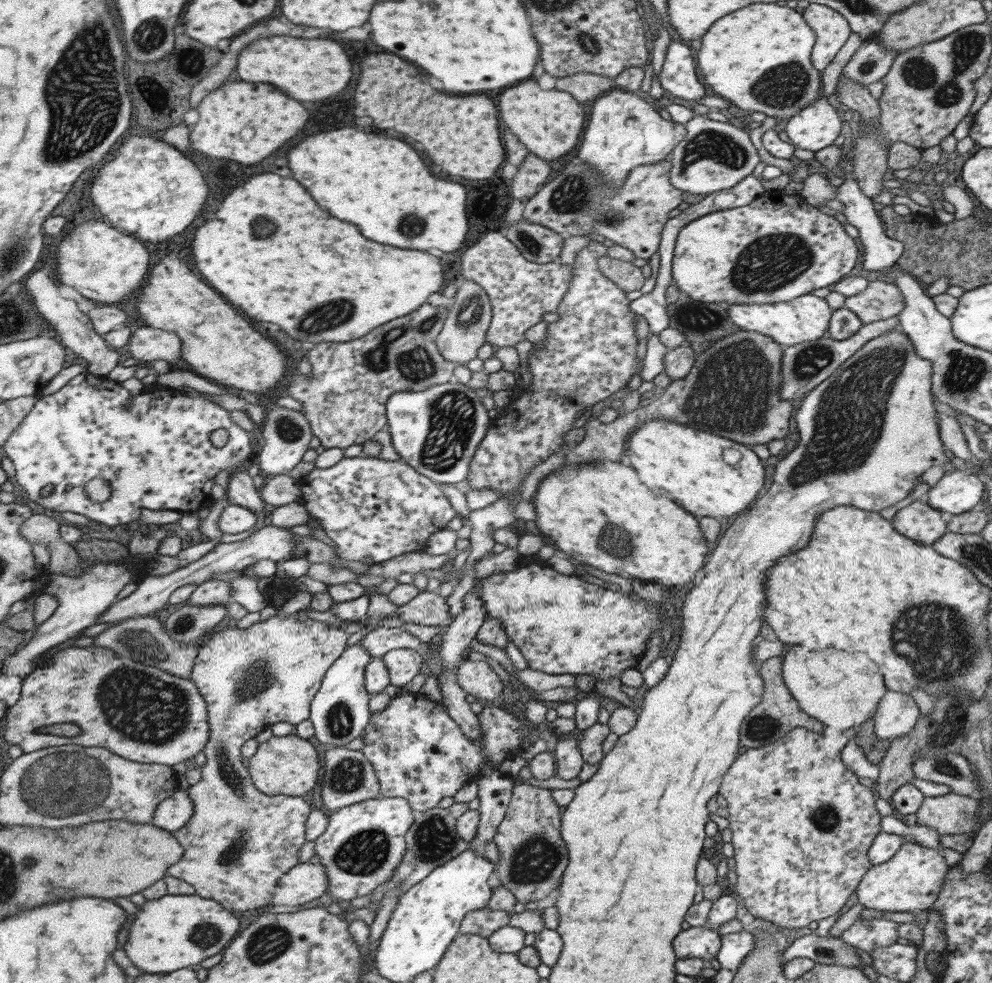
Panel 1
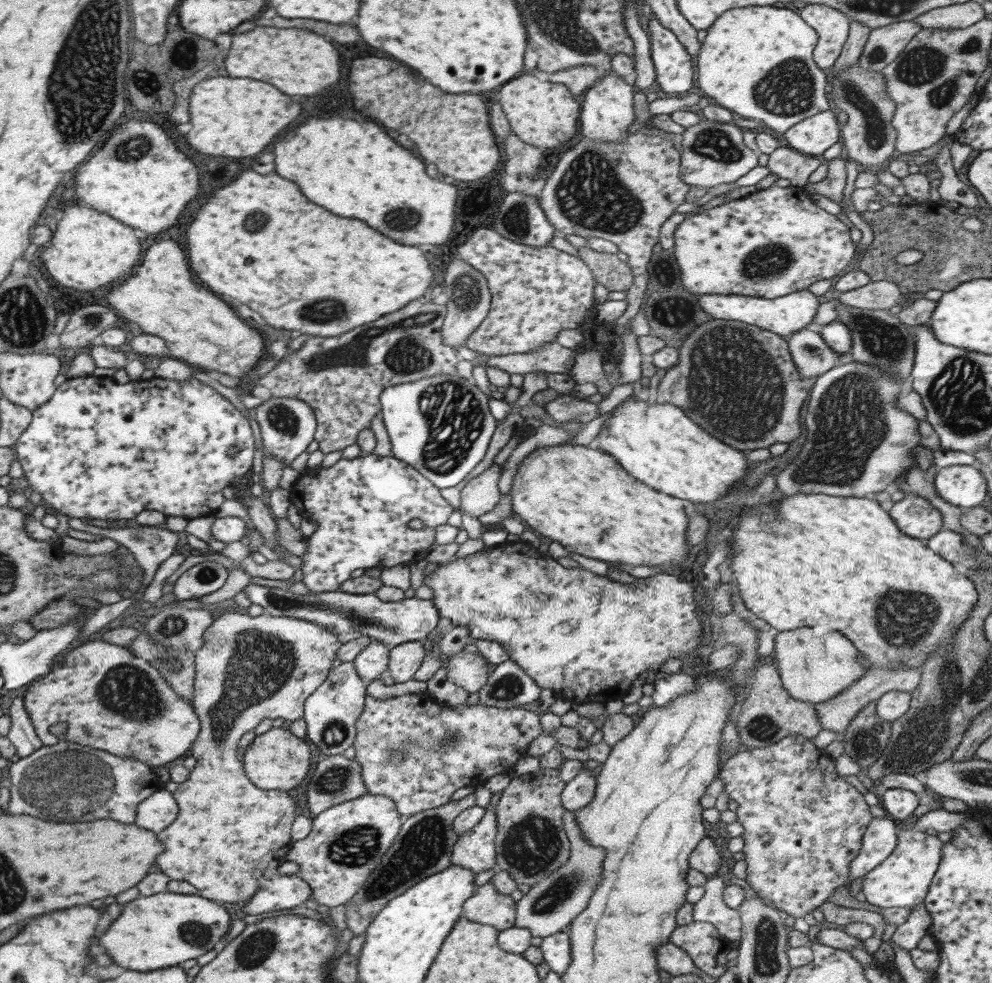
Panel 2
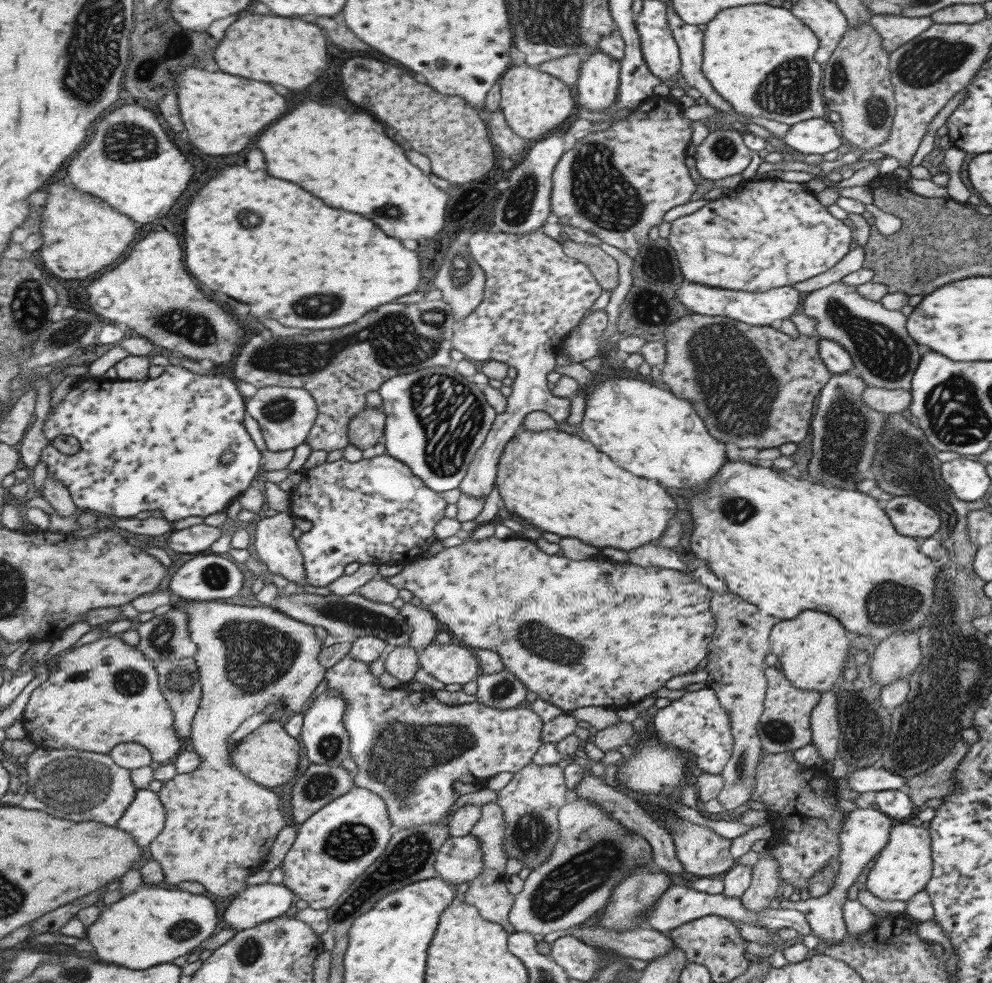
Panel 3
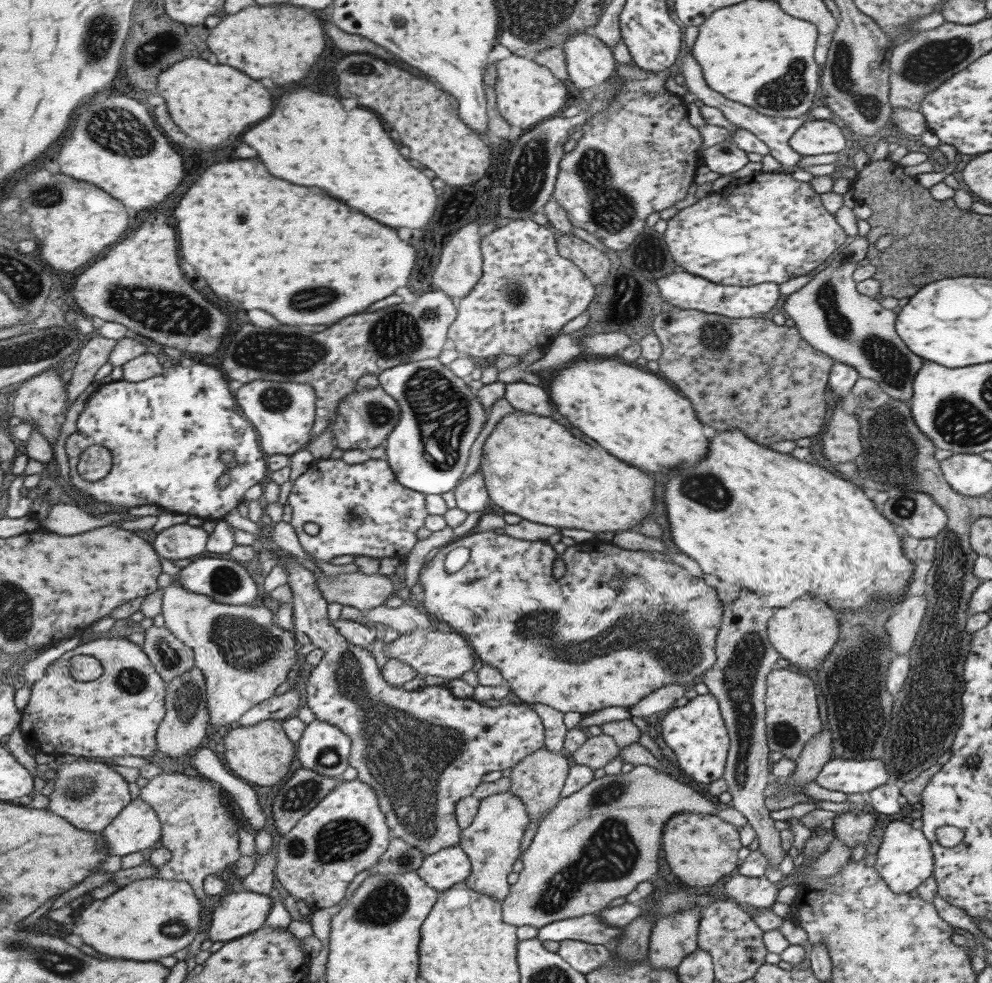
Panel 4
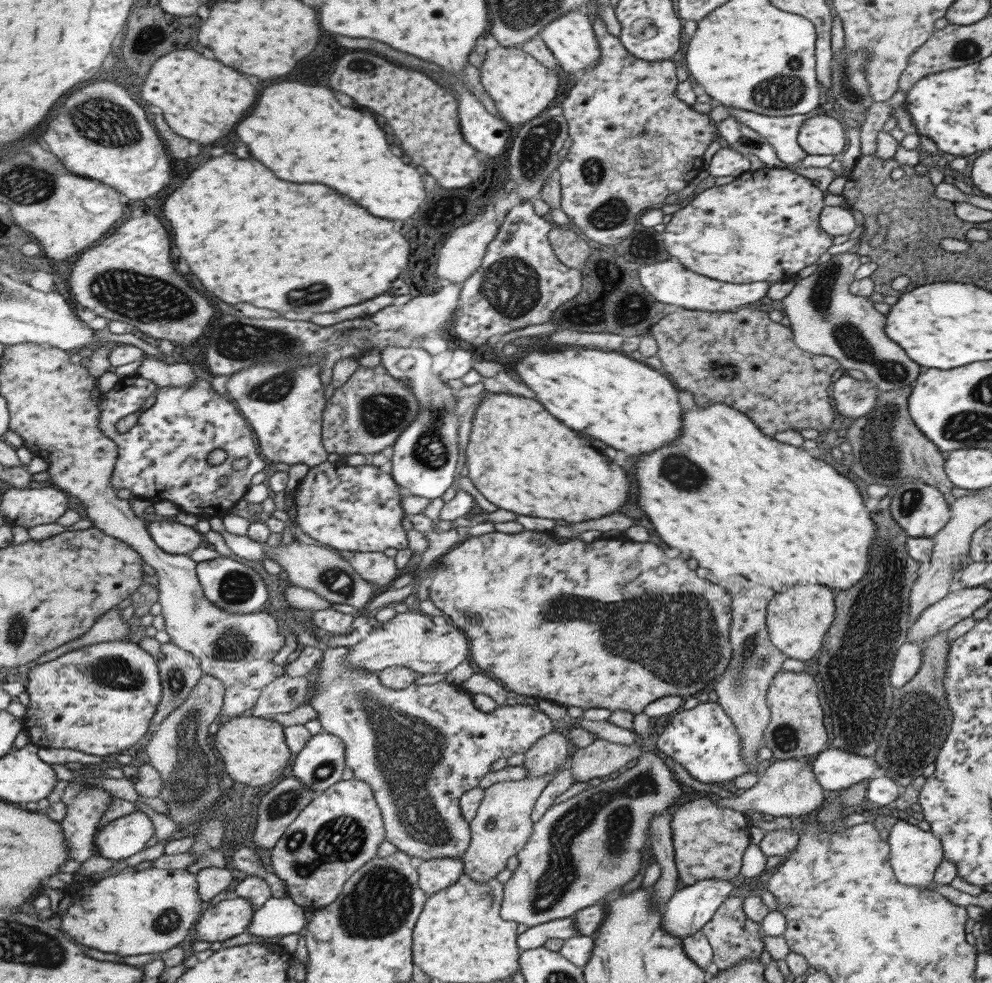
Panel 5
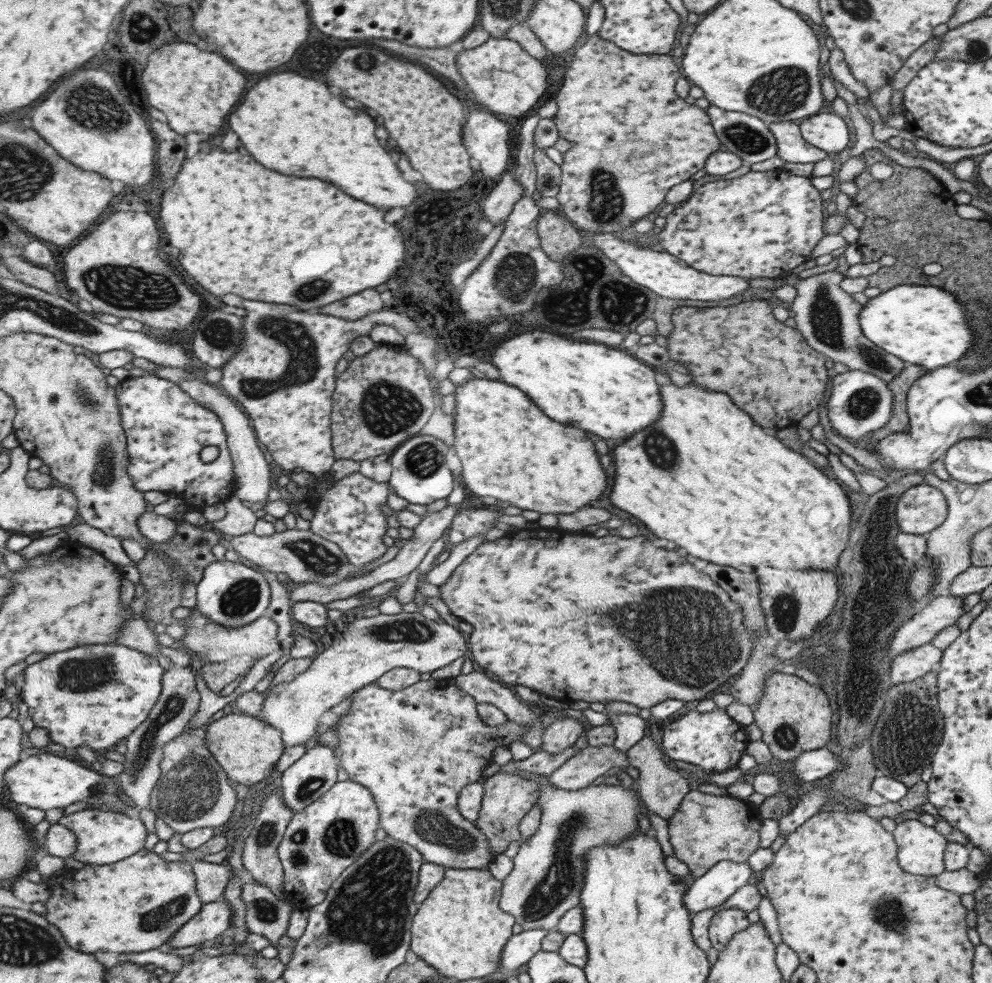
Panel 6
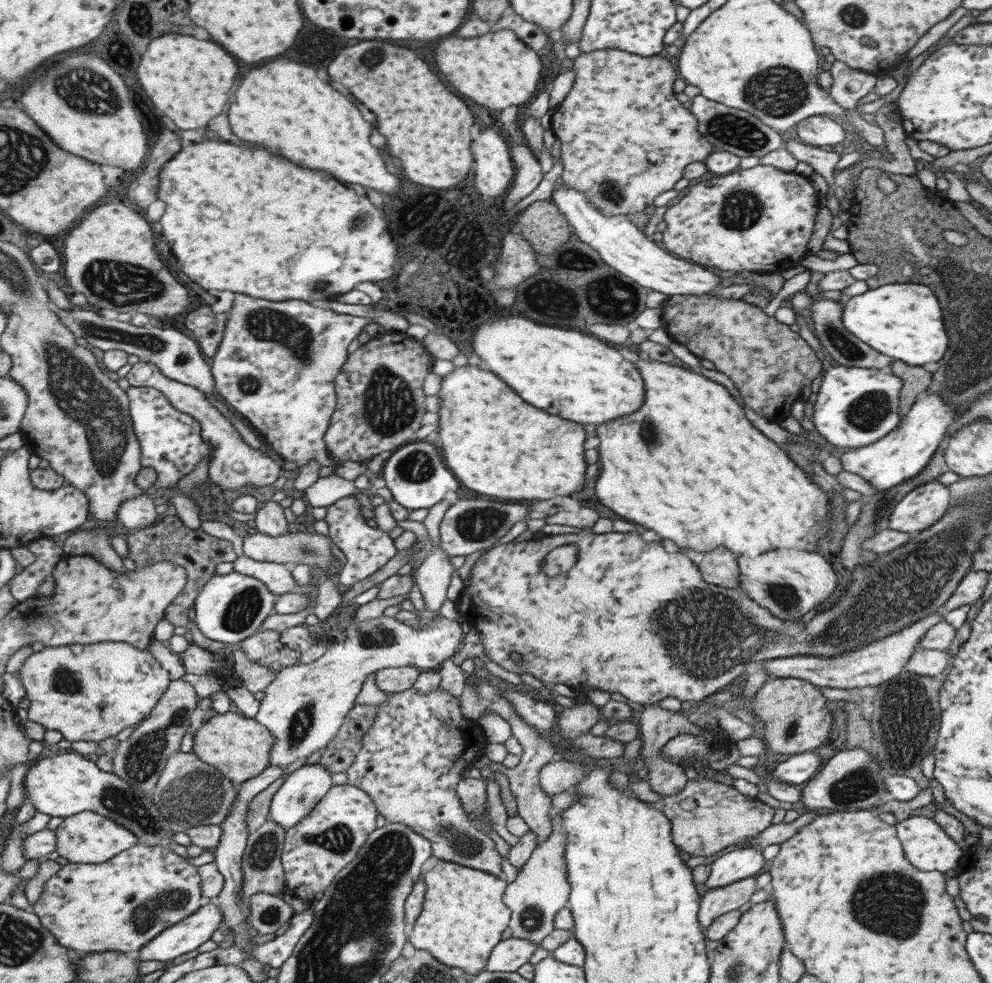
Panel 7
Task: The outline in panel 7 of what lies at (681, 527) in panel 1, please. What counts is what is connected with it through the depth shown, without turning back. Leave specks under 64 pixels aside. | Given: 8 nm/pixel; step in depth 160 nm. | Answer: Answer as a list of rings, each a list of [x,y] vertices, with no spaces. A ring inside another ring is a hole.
[[[476,361],[442,376],[437,392],[439,410],[439,442],[441,454],[455,478],[467,488],[484,498],[494,498],[504,502],[549,500],[554,496],[571,496],[581,490],[585,482],[586,460],[583,458],[584,428],[579,424],[537,410],[525,404],[518,394],[513,394],[500,378],[492,372],[476,367]]]

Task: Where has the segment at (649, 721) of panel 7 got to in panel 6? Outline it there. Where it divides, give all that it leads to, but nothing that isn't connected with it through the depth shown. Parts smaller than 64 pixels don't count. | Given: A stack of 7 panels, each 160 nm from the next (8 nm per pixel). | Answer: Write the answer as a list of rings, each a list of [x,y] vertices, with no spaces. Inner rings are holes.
[[[643,737],[635,742],[631,748],[626,750],[628,764],[637,768],[638,777],[635,780],[637,784],[638,796],[640,797],[642,808],[657,814],[668,821],[677,810],[681,799],[693,787],[687,776],[679,769],[667,766],[663,761],[661,751],[657,748],[655,741],[651,737]]]

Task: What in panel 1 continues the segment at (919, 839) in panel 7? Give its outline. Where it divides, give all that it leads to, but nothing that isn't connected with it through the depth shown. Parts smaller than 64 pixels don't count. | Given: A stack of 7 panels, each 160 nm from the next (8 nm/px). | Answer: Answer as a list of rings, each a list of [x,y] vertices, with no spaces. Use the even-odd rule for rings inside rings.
[[[904,841],[889,860],[872,865],[861,877],[856,889],[857,902],[863,908],[881,912],[920,912],[936,902],[947,870],[941,851]]]

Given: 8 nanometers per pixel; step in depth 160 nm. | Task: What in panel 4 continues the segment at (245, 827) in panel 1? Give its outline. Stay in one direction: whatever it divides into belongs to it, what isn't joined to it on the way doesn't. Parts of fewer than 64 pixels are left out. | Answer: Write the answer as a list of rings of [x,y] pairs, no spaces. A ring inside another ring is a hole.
[[[169,558],[161,559],[164,572],[176,578],[173,585],[167,586],[163,592],[162,616],[164,624],[171,632],[177,635],[186,646],[189,646],[195,654],[195,667],[203,670],[205,675],[205,706],[209,713],[209,726],[227,726],[259,705],[261,701],[268,700],[275,692],[282,689],[282,683],[289,678],[289,670],[297,670],[299,686],[307,677],[311,666],[302,660],[303,656],[297,654],[297,645],[294,640],[294,632],[288,632],[273,623],[270,610],[263,606],[252,606],[249,604],[229,605],[225,603],[212,602],[203,594],[189,591],[183,587],[180,580],[180,572],[183,567],[177,567]],[[164,773],[149,780],[140,789],[143,797],[160,816],[162,822],[162,846],[168,848],[173,858],[171,864],[159,868],[157,878],[183,880],[196,890],[198,897],[205,902],[204,880],[210,874],[220,876],[230,874],[232,866],[242,854],[238,851],[238,826],[234,818],[220,801],[220,785],[216,782],[173,773],[169,778]]]

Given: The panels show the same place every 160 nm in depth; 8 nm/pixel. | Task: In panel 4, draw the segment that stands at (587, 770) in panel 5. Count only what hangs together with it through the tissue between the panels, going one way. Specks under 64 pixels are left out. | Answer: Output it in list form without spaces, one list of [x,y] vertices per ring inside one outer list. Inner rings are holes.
[[[606,734],[591,736],[569,756],[571,764],[582,764],[591,770],[603,768],[609,760],[617,756],[620,748]]]

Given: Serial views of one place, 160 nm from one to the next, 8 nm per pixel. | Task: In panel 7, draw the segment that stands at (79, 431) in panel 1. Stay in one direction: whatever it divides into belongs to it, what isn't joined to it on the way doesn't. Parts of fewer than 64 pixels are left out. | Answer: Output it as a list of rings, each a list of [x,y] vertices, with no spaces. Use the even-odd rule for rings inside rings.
[[[131,386],[128,390],[134,429],[142,450],[142,465],[156,471],[157,488],[175,486],[183,476],[197,470],[203,458],[210,462],[214,448],[205,442],[204,428],[193,415],[177,409],[157,388]]]

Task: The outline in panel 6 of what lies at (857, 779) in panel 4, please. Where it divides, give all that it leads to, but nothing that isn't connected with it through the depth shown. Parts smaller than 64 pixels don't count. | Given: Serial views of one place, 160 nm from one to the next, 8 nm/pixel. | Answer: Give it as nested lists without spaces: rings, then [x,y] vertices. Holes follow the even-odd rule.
[[[824,746],[817,750],[802,752],[794,761],[791,772],[796,780],[801,782],[811,782],[819,780],[819,778],[825,778],[831,772],[842,768],[841,760],[837,760],[833,753]]]

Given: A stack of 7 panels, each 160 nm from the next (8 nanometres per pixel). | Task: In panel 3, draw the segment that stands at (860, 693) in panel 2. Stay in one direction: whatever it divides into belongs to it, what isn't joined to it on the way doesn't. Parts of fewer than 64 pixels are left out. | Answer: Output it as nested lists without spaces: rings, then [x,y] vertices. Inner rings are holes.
[[[895,634],[877,644],[871,657],[868,677],[881,687],[900,678],[908,678],[921,661],[917,634]],[[835,689],[820,693],[818,701],[815,701],[810,716],[810,742],[815,746],[824,764],[825,760],[833,760],[837,757],[838,731],[837,726],[837,699]]]

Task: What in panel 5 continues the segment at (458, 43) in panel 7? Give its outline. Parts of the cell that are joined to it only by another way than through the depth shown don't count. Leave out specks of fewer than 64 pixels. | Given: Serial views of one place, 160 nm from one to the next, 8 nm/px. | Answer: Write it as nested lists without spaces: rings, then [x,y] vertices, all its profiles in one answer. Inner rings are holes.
[[[498,45],[487,51],[479,70],[481,86],[484,86],[489,98],[493,99],[493,106],[500,119],[508,126],[523,124],[546,112],[557,96],[559,82],[554,69],[545,68],[519,47]]]

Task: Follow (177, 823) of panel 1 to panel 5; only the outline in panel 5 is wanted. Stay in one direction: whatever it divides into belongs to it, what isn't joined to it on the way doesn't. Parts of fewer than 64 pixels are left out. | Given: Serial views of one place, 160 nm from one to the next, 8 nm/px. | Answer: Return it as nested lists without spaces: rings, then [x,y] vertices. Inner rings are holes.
[[[135,811],[105,825],[96,837],[97,854],[114,863],[139,854],[155,836],[155,824],[145,812]]]

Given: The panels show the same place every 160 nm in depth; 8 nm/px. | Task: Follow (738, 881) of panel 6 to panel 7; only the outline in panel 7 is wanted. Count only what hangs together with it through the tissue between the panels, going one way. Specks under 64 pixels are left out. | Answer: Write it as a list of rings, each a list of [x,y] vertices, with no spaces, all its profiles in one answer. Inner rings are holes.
[[[749,847],[727,852],[709,865],[709,876],[699,888],[700,894],[748,876],[756,876],[764,862],[759,848]]]

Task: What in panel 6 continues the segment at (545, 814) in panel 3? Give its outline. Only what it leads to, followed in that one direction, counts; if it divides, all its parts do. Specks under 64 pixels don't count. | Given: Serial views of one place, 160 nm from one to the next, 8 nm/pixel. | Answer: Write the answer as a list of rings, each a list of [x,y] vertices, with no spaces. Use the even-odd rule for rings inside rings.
[[[559,718],[544,729],[540,740],[540,750],[557,754],[573,745],[577,737],[582,736],[586,729],[583,718]]]

